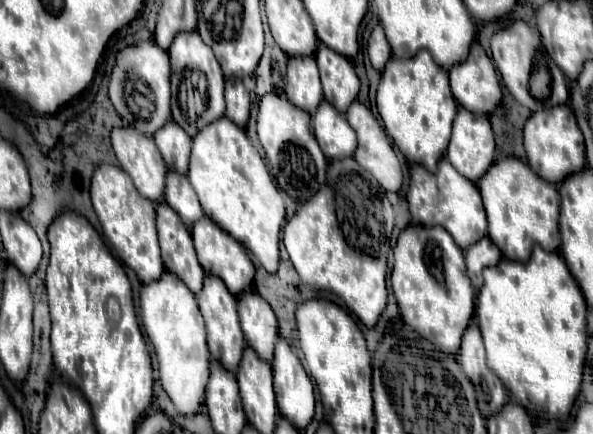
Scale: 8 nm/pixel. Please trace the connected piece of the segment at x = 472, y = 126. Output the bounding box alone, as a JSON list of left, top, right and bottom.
[447,107,495,183]

